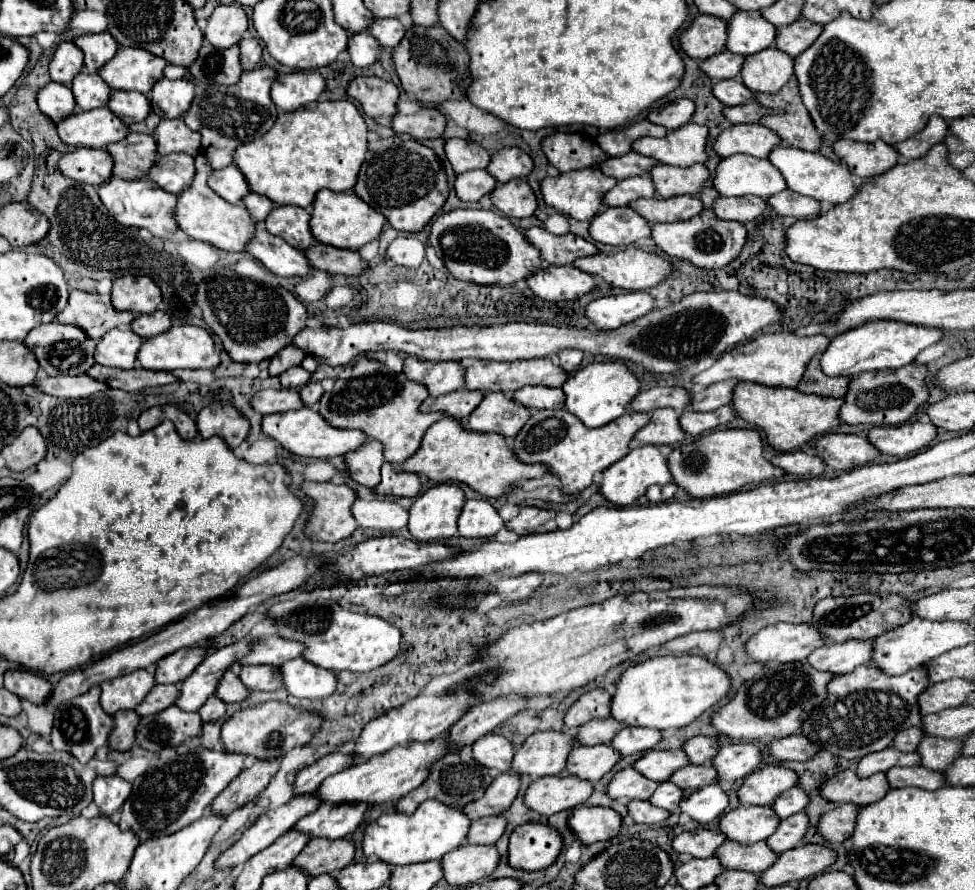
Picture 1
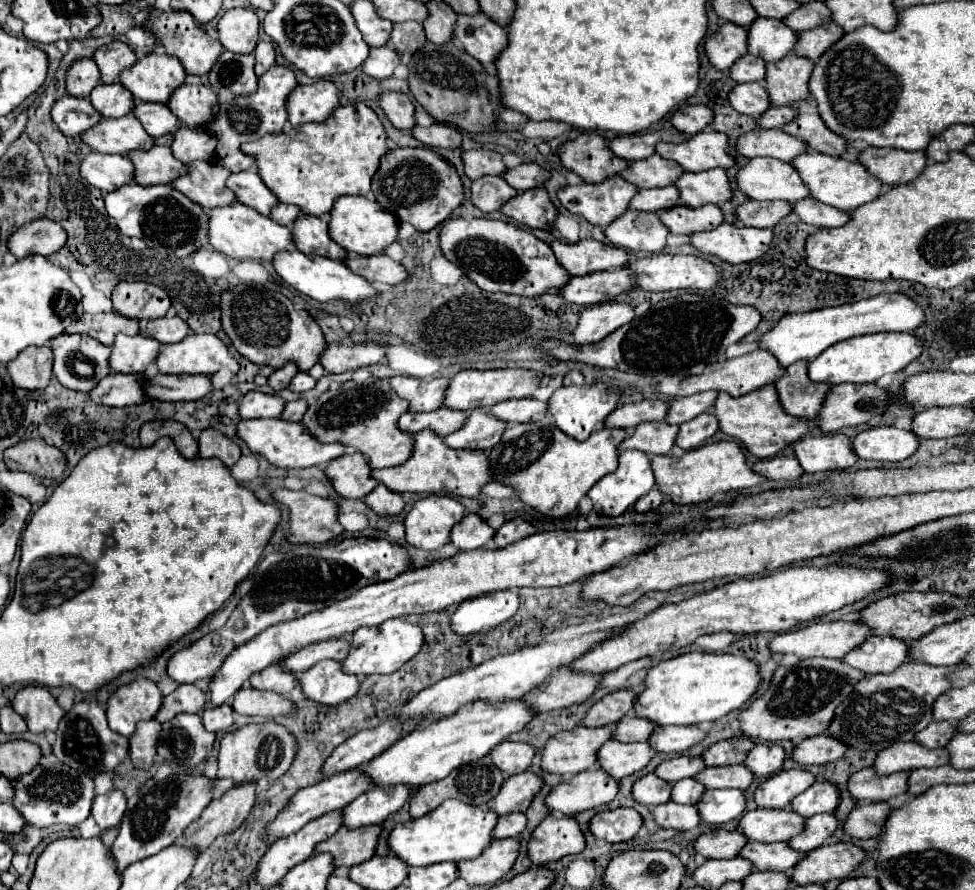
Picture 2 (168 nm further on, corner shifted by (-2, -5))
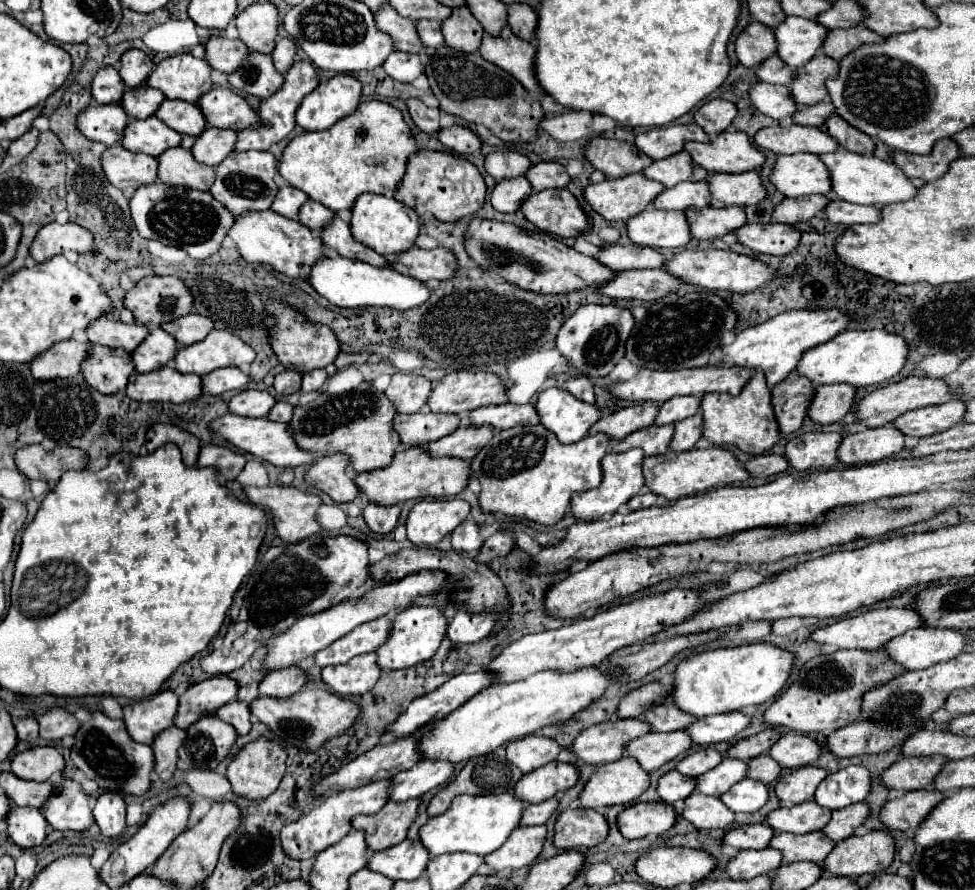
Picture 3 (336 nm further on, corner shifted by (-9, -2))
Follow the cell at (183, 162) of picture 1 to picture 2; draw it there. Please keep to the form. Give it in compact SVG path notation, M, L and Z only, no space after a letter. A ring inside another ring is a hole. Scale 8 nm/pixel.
M196 160L188 164L188 172L180 178L172 180L170 186L186 194L192 202L202 208L216 208L236 202L234 194L226 188L226 178L230 172L222 166L214 166L204 160Z

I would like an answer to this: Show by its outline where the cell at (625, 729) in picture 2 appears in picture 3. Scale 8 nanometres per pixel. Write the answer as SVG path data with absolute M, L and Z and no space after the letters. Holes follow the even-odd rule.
M659 703L653 705L647 713L645 719L651 723L653 731L677 731L677 729L687 729L695 717L693 715L683 715L679 707L673 703Z

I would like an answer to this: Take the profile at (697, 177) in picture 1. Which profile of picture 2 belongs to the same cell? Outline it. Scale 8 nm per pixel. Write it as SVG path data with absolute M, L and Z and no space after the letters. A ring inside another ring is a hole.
M712 168L704 172L684 172L674 186L680 192L680 200L684 206L698 208L704 204L722 204L730 200L732 190L722 168Z

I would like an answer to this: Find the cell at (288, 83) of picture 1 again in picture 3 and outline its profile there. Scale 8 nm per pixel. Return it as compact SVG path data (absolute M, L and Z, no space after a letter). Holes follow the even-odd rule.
M339 73L309 93L297 109L297 123L307 131L325 131L339 119L355 113L361 101L361 83Z

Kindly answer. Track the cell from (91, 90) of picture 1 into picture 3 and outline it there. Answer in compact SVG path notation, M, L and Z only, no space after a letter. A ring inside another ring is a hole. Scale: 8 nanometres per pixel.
M141 85L137 89L129 89L123 95L121 107L131 115L131 119L147 119L155 115L155 111L165 101L165 95L161 91L155 91L153 87Z

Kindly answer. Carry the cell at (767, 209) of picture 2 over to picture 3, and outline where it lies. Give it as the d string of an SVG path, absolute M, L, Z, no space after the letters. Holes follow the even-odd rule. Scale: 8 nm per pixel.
M811 195L811 197L797 197L797 199L783 199L783 203L775 209L773 221L795 225L799 221L809 221L817 213L821 213L831 199L825 195Z

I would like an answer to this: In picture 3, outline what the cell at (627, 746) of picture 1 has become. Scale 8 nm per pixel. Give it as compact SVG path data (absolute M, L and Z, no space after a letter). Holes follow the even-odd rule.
M731 711L727 715L709 715L707 719L697 719L687 727L695 745L711 745L729 741L751 725L751 715L741 711Z

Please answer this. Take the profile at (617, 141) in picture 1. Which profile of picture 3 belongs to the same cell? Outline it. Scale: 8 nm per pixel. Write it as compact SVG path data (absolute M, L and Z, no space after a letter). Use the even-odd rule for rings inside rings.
M695 123L691 125L669 125L651 129L647 133L639 133L635 137L635 145L651 159L667 159L679 151L687 141L709 141L709 135Z

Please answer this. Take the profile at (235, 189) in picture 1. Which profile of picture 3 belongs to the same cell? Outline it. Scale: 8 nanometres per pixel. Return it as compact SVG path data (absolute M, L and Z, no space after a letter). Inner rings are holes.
M285 185L285 187L279 189L279 193L277 193L277 197L275 197L271 209L273 209L275 213L279 213L279 215L285 215L287 219L297 219L297 217L299 217L299 207L301 207L307 199L309 199L309 197L307 197L303 191L295 189L295 187L291 187L291 185Z

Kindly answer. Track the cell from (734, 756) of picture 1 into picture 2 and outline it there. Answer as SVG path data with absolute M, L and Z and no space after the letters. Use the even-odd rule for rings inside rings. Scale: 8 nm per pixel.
M756 744L748 752L746 762L742 762L742 764L748 766L748 770L752 770L752 774L756 778L760 778L760 776L770 776L770 774L778 772L784 762L784 756L786 756L786 752L778 744L772 744L772 746Z

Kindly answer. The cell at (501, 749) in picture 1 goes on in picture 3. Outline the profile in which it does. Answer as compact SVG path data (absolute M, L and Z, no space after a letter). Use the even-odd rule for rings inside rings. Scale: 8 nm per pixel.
M527 735L527 737L511 741L507 745L507 759L513 765L517 765L523 773L529 773L533 769L547 765L549 761L555 761L559 751L561 751L561 747L555 739Z

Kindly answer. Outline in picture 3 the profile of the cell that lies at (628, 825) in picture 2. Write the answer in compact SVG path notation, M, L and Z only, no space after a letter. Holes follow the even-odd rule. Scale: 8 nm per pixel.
M635 803L619 813L617 827L625 839L641 839L647 835L663 835L677 823L679 813L673 805L655 803Z

